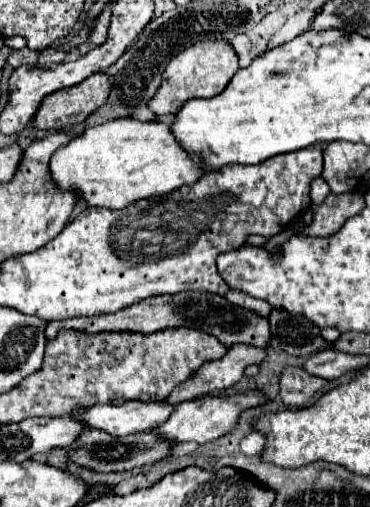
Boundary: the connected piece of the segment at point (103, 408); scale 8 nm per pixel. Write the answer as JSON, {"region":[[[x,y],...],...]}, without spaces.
{"region":[[[131,400],[123,404],[97,404],[87,410],[79,410],[79,416],[89,428],[105,430],[107,434],[113,434],[113,436],[127,436],[127,434],[137,434],[137,432],[151,432],[155,426],[159,426],[159,422],[167,422],[167,414],[171,414],[171,410],[173,406],[167,402],[155,404],[155,402]]]}

